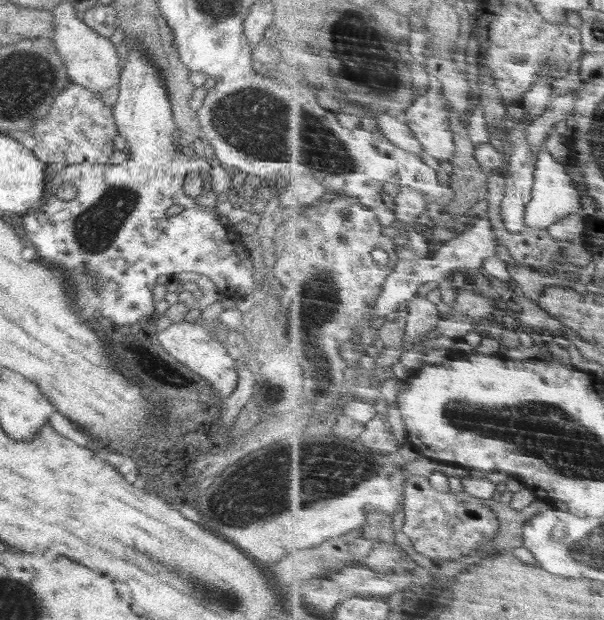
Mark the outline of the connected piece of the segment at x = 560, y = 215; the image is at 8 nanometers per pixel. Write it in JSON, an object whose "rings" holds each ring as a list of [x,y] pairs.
{"rings":[[[544,149],[540,153],[540,159],[536,170],[533,200],[529,203],[526,223],[531,228],[549,228],[568,215],[580,213],[584,209],[582,205],[582,193],[578,191],[572,175],[568,173],[568,165],[559,162],[553,153]]]}

